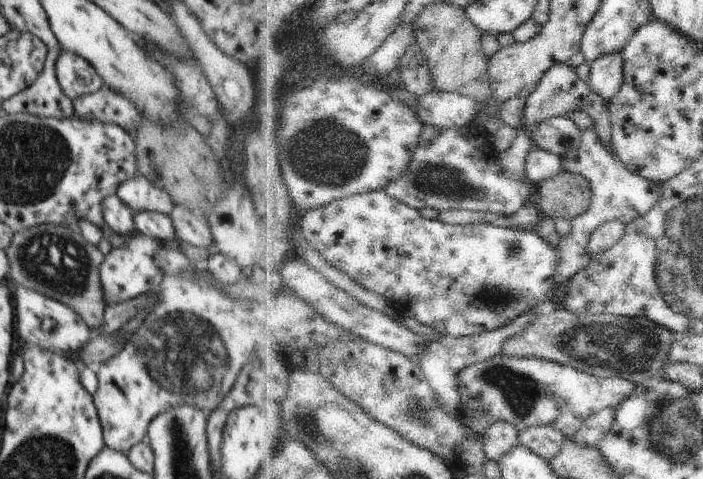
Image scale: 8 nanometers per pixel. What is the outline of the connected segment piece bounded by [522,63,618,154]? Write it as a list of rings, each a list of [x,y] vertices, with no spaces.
[[[560,63],[544,75],[544,78],[537,84],[536,90],[527,99],[524,110],[525,116],[522,118],[522,122],[525,123],[525,127],[534,138],[534,132],[540,128],[540,125],[545,120],[562,115],[571,115],[576,111],[586,111],[597,120],[597,124],[600,127],[599,133],[604,143],[611,151],[618,154],[618,150],[615,147],[615,130],[609,105],[605,98],[592,90],[590,83],[581,79],[576,68],[570,68],[568,64]]]

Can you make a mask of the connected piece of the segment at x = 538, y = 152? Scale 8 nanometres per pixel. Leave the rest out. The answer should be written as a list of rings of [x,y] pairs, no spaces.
[[[536,147],[529,154],[527,171],[528,178],[533,182],[542,183],[550,180],[566,171],[564,156]]]

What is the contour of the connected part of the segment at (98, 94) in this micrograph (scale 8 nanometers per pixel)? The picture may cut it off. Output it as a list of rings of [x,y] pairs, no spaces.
[[[108,86],[76,98],[73,100],[73,105],[74,116],[102,124],[112,123],[121,126],[132,136],[141,125],[142,114],[138,113],[135,104]]]

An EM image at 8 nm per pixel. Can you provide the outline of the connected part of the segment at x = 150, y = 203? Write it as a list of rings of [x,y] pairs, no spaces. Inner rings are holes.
[[[136,172],[132,179],[128,179],[118,187],[117,195],[134,213],[150,211],[169,215],[175,207],[167,192],[155,187],[139,172]]]

